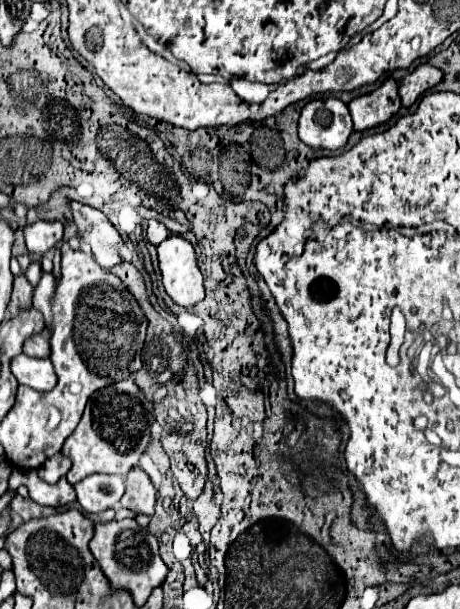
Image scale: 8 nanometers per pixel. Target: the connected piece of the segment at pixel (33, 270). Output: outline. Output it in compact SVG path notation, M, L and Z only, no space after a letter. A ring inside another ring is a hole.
M32 261L32 263L28 265L28 269L26 269L24 275L26 275L26 279L30 281L30 285L36 287L38 281L40 281L40 277L42 277L42 265L40 265L40 261Z

